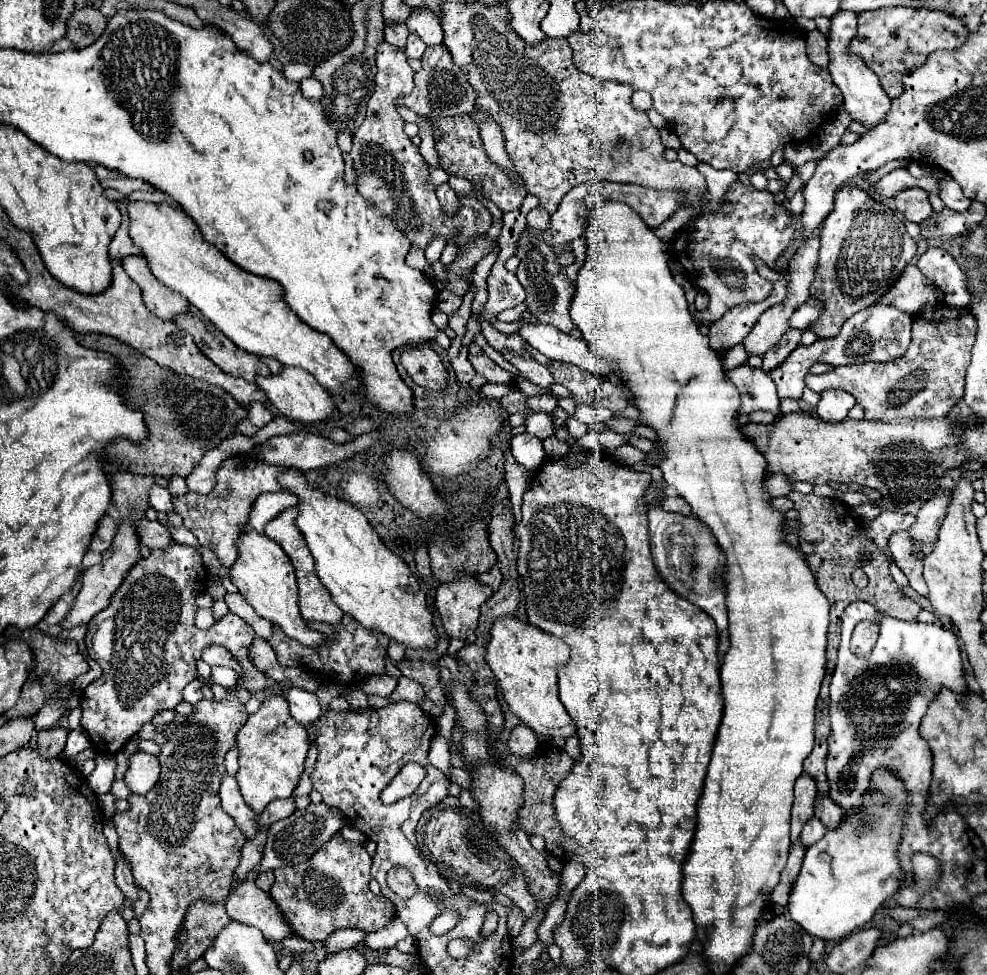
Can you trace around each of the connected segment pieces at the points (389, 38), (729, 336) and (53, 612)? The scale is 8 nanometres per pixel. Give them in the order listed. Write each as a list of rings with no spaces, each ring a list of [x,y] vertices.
[[[402,23],[402,25],[390,25],[390,27],[384,29],[384,39],[386,39],[386,43],[392,43],[392,47],[404,49],[406,37],[408,37],[406,23]]]
[[[776,281],[768,299],[764,299],[760,303],[748,303],[748,305],[742,305],[742,307],[732,307],[732,311],[728,311],[716,323],[710,325],[710,333],[708,333],[710,345],[718,351],[720,347],[730,349],[730,347],[742,343],[744,337],[754,327],[756,319],[768,307],[782,303],[784,297],[786,297],[786,281]]]
[[[58,599],[58,601],[50,607],[50,611],[44,615],[44,623],[48,623],[48,625],[60,623],[60,621],[66,617],[68,611],[70,611],[70,605],[68,605],[64,599]]]

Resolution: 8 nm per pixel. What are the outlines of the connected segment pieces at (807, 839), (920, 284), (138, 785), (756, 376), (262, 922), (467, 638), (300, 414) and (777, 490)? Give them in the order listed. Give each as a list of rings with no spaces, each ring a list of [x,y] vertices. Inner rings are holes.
[[[812,817],[812,819],[804,825],[804,829],[802,829],[802,839],[800,839],[800,841],[802,841],[804,847],[810,847],[812,843],[820,841],[824,835],[826,835],[826,827],[820,823],[820,819]]]
[[[906,265],[902,277],[888,289],[878,301],[900,307],[906,313],[920,313],[924,307],[936,307],[944,303],[944,293],[926,279],[916,265]]]
[[[136,751],[130,759],[128,759],[128,769],[124,775],[124,783],[130,787],[132,793],[148,793],[154,783],[158,781],[160,775],[160,763],[154,755],[144,753],[144,751]]]
[[[738,365],[728,371],[728,379],[736,385],[742,397],[740,413],[748,415],[758,409],[770,411],[776,417],[780,417],[780,399],[776,395],[776,385],[768,377],[768,373],[762,367],[750,367],[750,365]]]
[[[246,879],[230,891],[226,911],[230,919],[260,929],[268,941],[284,941],[292,935],[292,929],[274,899],[258,889],[252,879]]]
[[[464,577],[454,583],[444,583],[436,591],[436,609],[440,613],[440,619],[444,623],[444,629],[448,637],[456,637],[464,641],[466,645],[476,641],[476,627],[478,627],[478,617],[480,617],[480,607],[492,597],[492,589],[480,585],[474,577]]]
[[[282,367],[282,371],[278,375],[256,377],[256,383],[258,383],[258,387],[264,389],[270,403],[290,421],[314,423],[314,421],[324,421],[332,415],[334,403],[330,399],[330,393],[320,383],[316,383],[316,379],[312,379],[312,375],[308,375],[304,369]]]
[[[784,473],[772,475],[772,477],[766,481],[766,485],[768,485],[768,491],[770,491],[772,497],[788,495],[788,493],[792,491],[792,483],[790,483],[790,479],[788,479]]]

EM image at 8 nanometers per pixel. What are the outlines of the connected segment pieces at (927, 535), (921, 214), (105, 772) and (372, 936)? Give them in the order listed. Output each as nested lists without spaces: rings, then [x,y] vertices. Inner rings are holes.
[[[942,493],[942,495],[934,495],[932,499],[928,499],[922,509],[918,511],[916,523],[910,529],[910,535],[914,539],[914,543],[920,547],[922,543],[934,543],[940,523],[944,521],[944,509],[950,503],[950,493]]]
[[[910,187],[910,189],[898,191],[894,195],[894,205],[908,221],[914,221],[914,223],[922,223],[924,219],[928,219],[932,215],[928,193],[920,187]]]
[[[98,755],[96,769],[88,775],[88,783],[96,795],[110,791],[114,781],[114,765],[116,765],[114,755]]]
[[[396,917],[396,919],[392,919],[392,923],[384,925],[380,931],[376,931],[376,933],[366,933],[364,943],[366,943],[370,949],[386,951],[386,949],[394,947],[398,941],[406,939],[406,937],[408,937],[408,931],[406,931],[404,923]]]

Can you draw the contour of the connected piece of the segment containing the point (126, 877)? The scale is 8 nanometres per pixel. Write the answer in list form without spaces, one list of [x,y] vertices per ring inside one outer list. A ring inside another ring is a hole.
[[[118,853],[120,859],[116,861],[116,885],[120,887],[120,891],[124,893],[124,897],[136,901],[138,899],[138,889],[136,889],[136,883],[134,883],[134,877],[132,877],[132,869],[128,867],[128,861],[124,859],[122,853]]]

